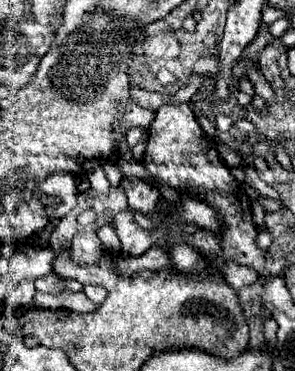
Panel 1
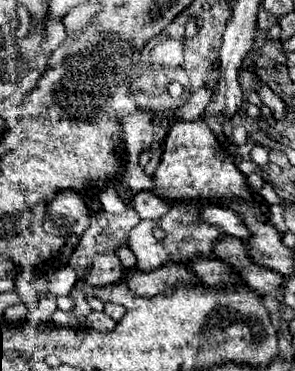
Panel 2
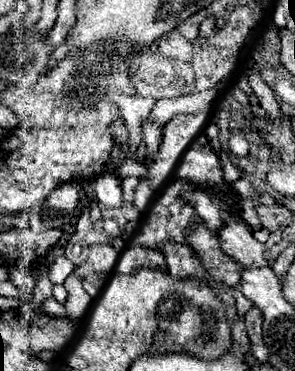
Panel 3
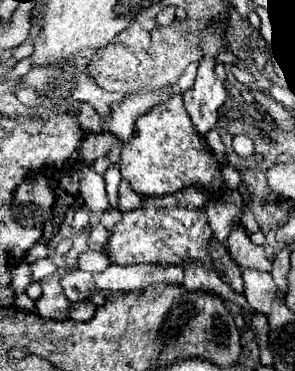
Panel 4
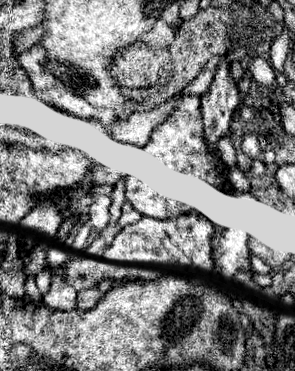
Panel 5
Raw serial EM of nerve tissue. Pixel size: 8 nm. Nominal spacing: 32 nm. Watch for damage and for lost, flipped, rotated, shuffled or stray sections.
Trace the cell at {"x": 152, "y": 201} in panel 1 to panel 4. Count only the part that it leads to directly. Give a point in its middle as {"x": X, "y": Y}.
{"x": 129, "y": 200}

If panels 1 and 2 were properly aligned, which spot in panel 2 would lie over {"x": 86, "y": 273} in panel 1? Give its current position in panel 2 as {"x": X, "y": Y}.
{"x": 104, "y": 292}

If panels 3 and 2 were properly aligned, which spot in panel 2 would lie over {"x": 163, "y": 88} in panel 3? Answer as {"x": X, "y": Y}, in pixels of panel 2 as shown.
{"x": 160, "y": 98}

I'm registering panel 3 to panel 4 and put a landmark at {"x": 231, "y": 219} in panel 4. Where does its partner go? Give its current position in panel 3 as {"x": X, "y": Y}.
{"x": 229, "y": 213}

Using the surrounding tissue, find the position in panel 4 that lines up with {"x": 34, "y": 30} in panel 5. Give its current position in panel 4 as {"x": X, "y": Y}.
{"x": 16, "y": 52}

